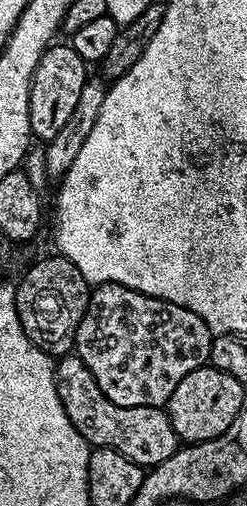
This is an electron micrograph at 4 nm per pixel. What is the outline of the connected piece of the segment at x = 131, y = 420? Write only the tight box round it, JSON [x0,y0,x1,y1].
[55,355,178,467]

